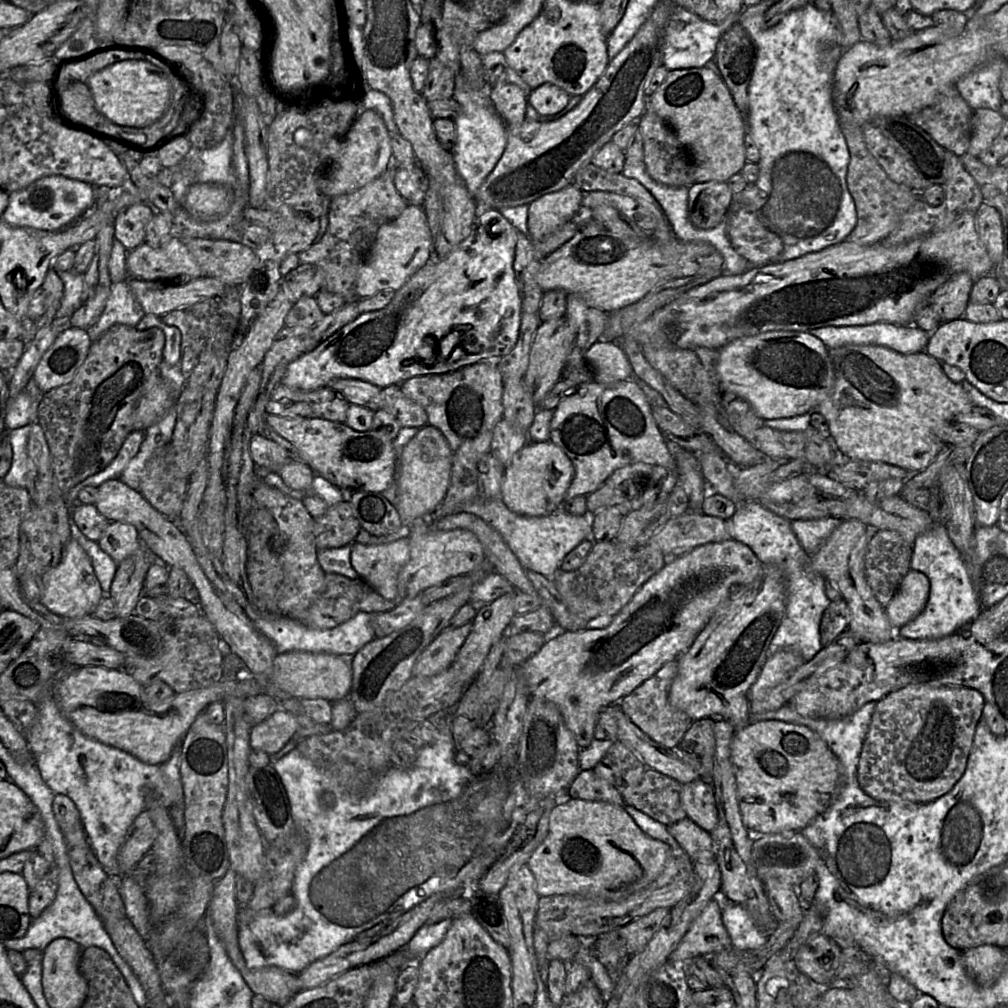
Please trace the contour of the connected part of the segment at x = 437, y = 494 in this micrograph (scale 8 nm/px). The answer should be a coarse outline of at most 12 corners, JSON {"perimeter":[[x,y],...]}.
{"perimeter":[[421,427],[397,461],[393,506],[406,526],[428,517],[449,487],[444,435]]}

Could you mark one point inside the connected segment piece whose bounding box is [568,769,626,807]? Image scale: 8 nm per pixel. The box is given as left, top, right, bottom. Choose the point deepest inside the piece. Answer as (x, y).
(587, 785)

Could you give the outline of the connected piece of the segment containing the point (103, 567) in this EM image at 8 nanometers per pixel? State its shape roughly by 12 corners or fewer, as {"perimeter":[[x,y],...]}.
{"perimeter":[[69,520],[71,538],[89,556],[101,589],[109,592],[117,563]]}

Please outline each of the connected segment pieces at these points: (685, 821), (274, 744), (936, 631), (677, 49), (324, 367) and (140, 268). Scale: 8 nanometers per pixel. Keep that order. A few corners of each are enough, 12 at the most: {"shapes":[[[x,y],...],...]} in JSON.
{"shapes":[[[686,816],[667,830],[694,864],[716,858],[712,833]],[[278,710],[255,725],[250,747],[272,755],[298,729],[296,717]],[[943,525],[915,538],[911,569],[929,579],[923,611],[897,629],[952,634],[982,607]],[[677,7],[662,37],[662,66],[705,67],[742,12],[721,23]],[[477,212],[445,259],[289,363],[380,388],[516,345],[517,229]],[[178,237],[142,243],[126,256],[130,277],[187,281],[204,276]]]}

